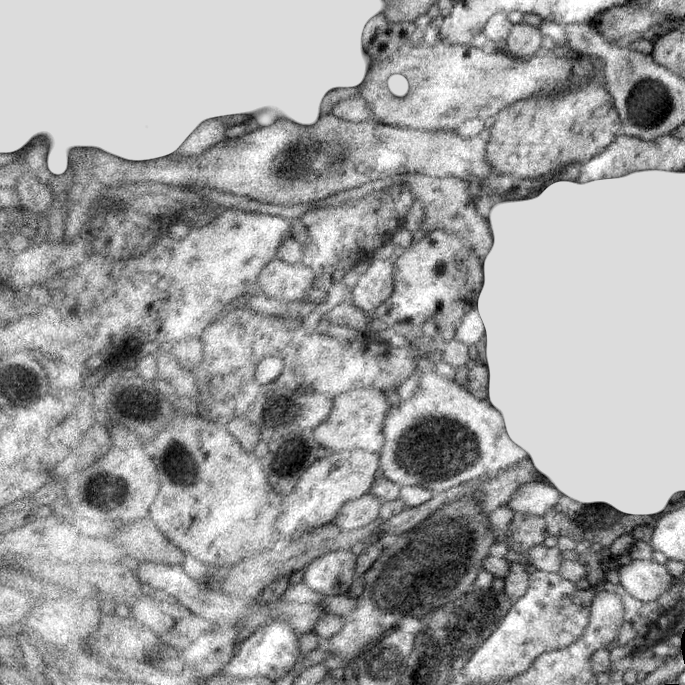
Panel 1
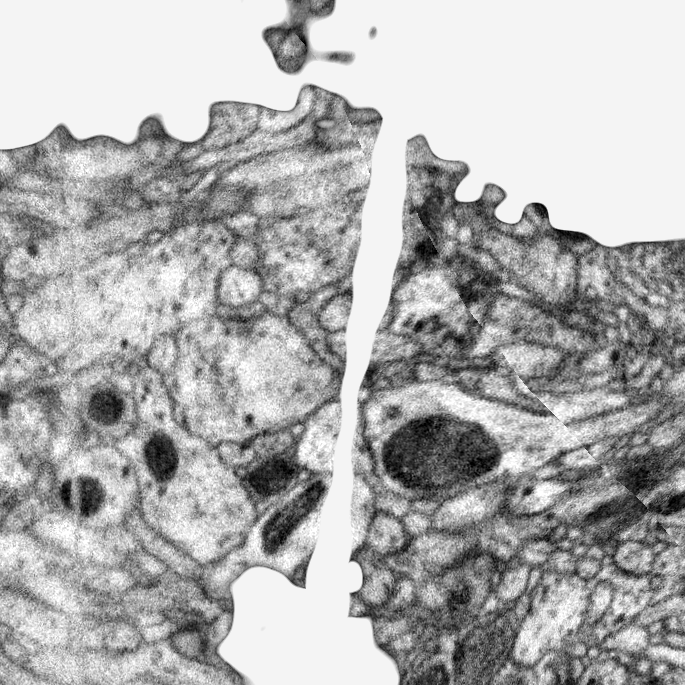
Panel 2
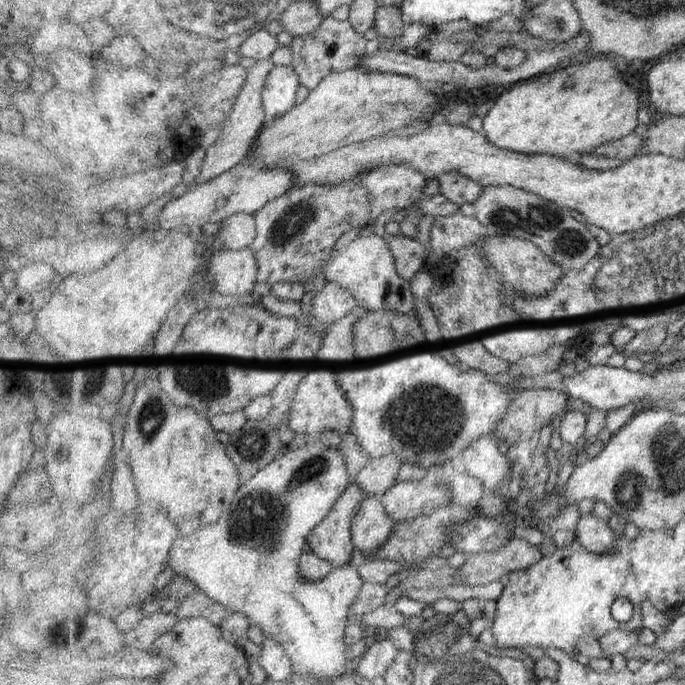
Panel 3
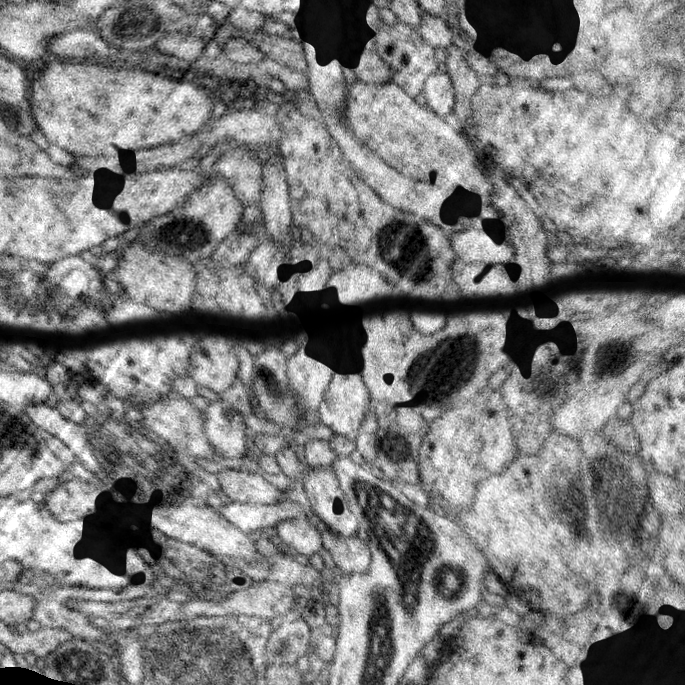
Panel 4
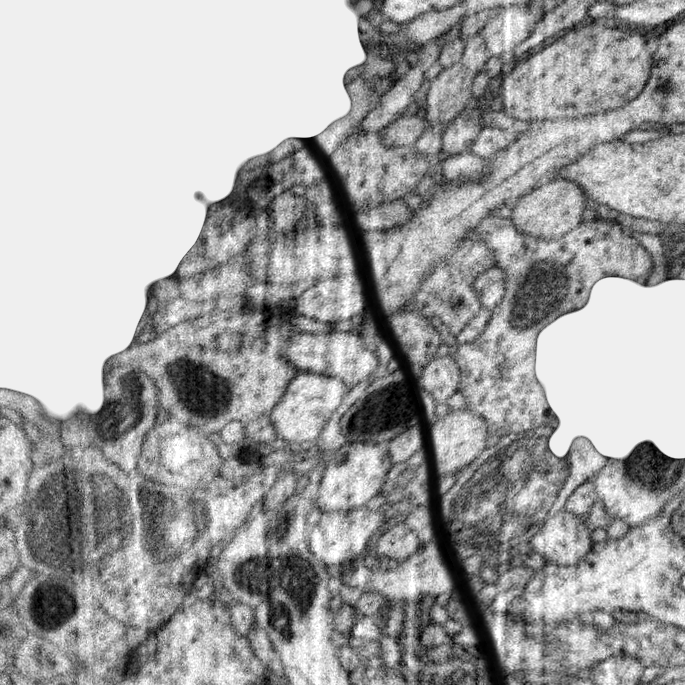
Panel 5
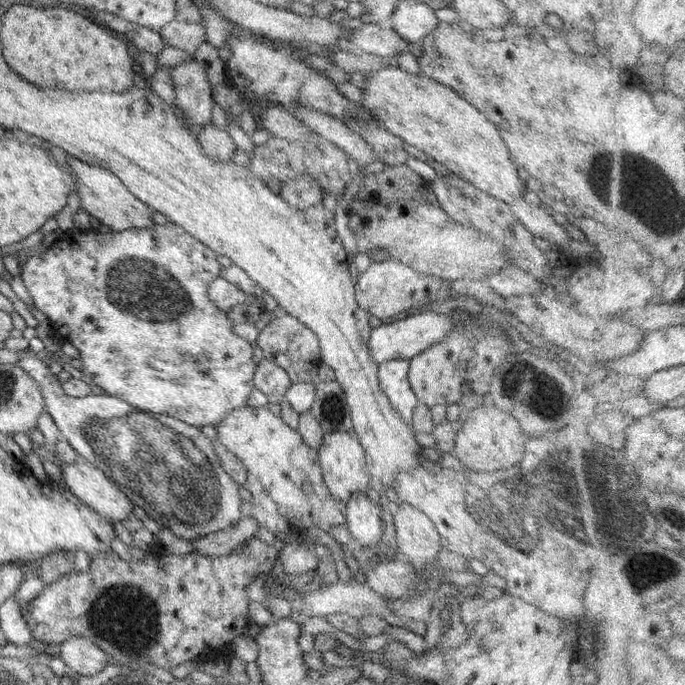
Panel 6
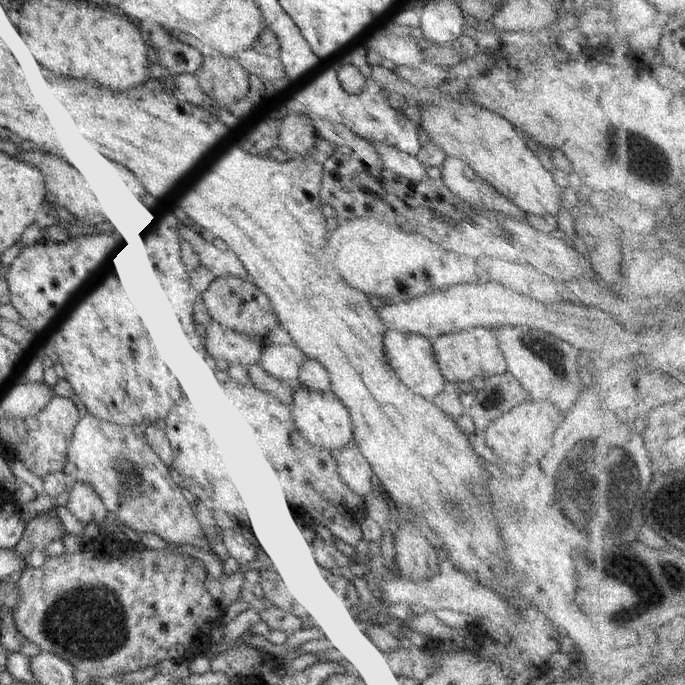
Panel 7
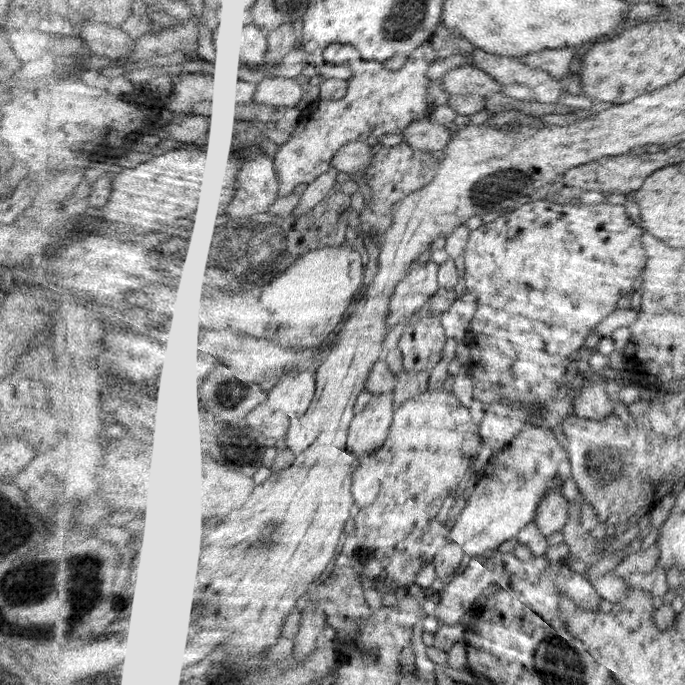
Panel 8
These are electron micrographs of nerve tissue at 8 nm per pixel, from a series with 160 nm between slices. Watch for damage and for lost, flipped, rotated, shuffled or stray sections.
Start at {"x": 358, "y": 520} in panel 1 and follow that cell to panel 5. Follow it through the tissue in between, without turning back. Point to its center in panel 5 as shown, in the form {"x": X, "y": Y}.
{"x": 402, "y": 543}

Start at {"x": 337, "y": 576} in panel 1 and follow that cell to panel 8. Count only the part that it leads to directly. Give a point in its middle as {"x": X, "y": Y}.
{"x": 368, "y": 432}

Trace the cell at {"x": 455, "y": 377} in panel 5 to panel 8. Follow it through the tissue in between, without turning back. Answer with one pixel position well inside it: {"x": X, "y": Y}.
{"x": 423, "y": 343}

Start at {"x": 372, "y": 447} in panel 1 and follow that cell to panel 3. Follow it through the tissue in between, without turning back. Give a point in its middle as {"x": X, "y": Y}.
{"x": 320, "y": 406}

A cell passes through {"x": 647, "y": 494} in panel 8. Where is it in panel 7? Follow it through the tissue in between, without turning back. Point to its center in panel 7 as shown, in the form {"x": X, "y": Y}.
{"x": 43, "y": 451}

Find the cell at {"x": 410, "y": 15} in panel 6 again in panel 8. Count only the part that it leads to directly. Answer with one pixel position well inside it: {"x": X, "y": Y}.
{"x": 251, "y": 44}

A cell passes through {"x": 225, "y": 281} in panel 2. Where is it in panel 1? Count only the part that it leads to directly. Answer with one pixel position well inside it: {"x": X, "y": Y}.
{"x": 284, "y": 282}

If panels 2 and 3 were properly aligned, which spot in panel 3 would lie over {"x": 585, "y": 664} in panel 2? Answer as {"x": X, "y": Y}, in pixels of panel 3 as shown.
{"x": 579, "y": 675}

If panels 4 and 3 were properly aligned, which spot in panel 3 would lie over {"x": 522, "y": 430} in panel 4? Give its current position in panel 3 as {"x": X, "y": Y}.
{"x": 121, "y": 448}

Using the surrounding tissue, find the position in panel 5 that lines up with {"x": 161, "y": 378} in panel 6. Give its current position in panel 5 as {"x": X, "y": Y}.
{"x": 522, "y": 394}

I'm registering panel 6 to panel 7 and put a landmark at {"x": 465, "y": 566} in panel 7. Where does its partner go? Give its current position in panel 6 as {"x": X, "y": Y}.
{"x": 474, "y": 577}

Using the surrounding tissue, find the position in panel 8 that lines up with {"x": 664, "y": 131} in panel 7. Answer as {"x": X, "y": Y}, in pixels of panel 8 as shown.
{"x": 6, "y": 138}

